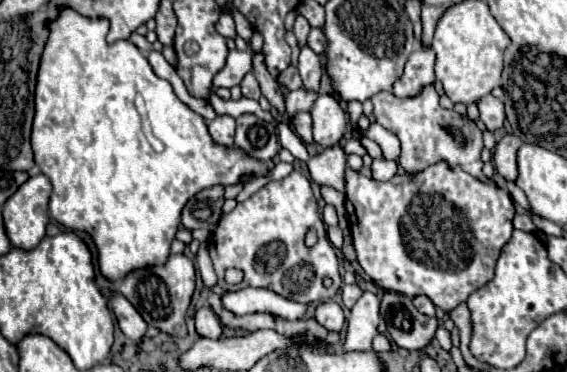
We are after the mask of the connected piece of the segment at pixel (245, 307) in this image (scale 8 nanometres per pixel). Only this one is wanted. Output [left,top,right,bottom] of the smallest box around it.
[222,288,306,320]

